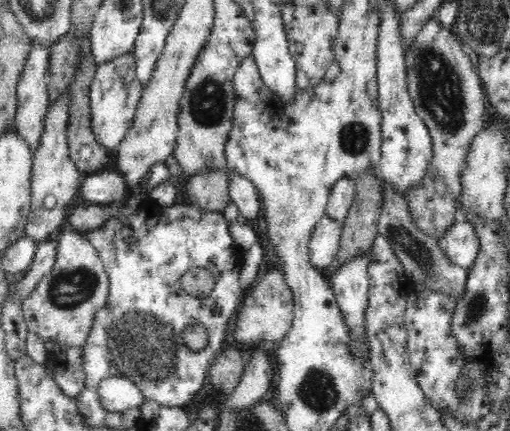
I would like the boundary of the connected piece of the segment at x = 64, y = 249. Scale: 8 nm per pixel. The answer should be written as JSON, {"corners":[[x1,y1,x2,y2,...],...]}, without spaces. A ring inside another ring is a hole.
{"corners":[[66,225,55,237,57,238,56,263,51,272,38,281,36,289,21,302,22,315,29,331,42,338,46,344,48,355,56,355,70,347,83,349,88,341,97,312,104,310,109,294,109,277,103,261,84,233]]}

